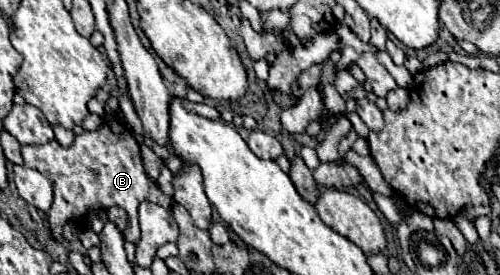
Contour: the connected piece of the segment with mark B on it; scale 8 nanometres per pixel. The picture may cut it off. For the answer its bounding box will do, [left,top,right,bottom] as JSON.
[21,96,175,244]

